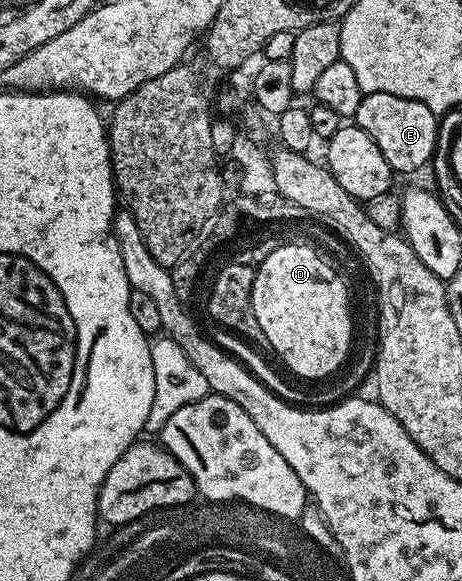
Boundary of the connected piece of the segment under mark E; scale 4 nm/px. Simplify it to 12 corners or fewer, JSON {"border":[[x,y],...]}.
{"border":[[362,95],[357,127],[394,173],[433,159],[439,116],[423,102]]}

